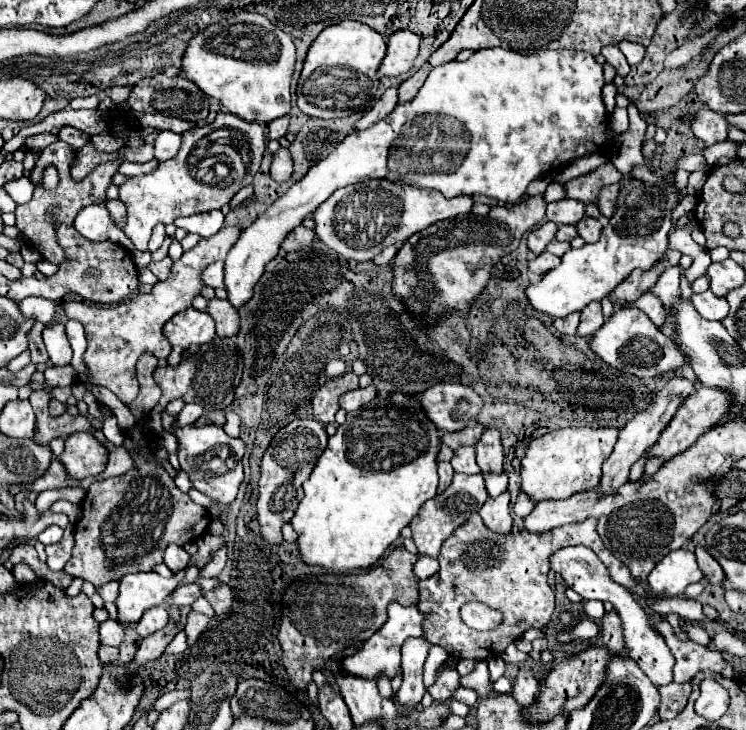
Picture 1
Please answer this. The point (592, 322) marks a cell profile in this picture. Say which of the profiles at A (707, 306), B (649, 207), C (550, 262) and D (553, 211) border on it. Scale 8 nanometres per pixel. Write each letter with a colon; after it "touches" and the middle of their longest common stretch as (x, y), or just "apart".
A: apart
B: touches (588, 303)
C: apart
D: apart

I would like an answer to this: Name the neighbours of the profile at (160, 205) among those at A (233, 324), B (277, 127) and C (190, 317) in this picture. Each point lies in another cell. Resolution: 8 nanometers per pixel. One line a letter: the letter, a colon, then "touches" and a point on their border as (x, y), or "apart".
A: apart
B: touches (265, 133)
C: apart

